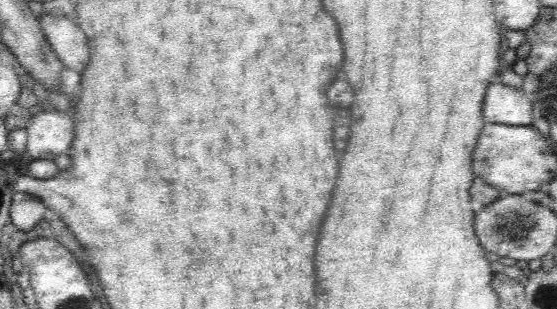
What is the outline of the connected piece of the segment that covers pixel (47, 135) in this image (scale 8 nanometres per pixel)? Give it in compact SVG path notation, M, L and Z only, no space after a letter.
M61 103L51 105L51 111L38 112L30 116L25 125L27 132L26 155L32 160L48 159L53 161L61 153L69 154L74 137L74 123L65 112Z

